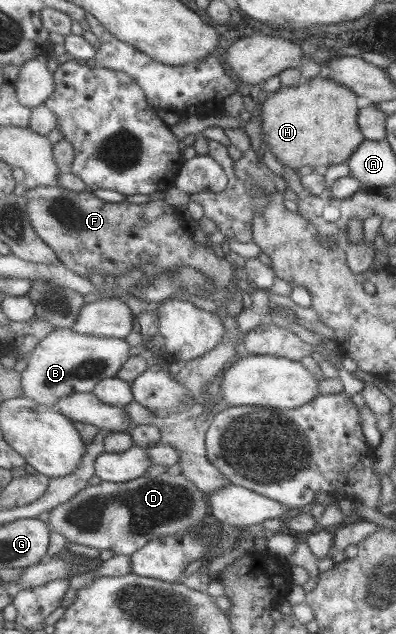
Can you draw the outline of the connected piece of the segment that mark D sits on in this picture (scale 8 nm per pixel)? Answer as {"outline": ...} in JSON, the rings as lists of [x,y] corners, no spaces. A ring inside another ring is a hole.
{"outline":[[[163,472],[124,483],[101,481],[97,485],[88,484],[70,501],[58,504],[50,512],[47,524],[54,533],[61,533],[72,543],[132,556],[153,539],[200,527],[210,513],[206,492],[181,473],[170,475]]]}

